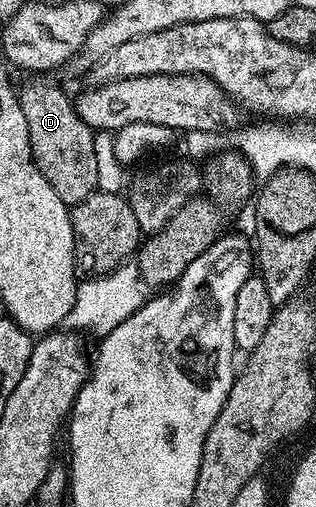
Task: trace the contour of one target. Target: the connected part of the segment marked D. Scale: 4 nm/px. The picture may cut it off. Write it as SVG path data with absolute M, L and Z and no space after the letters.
M33 77L25 88L20 88L19 98L23 117L27 117L27 137L31 137L31 153L39 173L47 177L47 182L55 193L67 205L83 201L92 191L98 190L101 179L101 167L97 164L97 147L93 144L95 132L79 117L74 100L57 83L52 83L49 77Z

